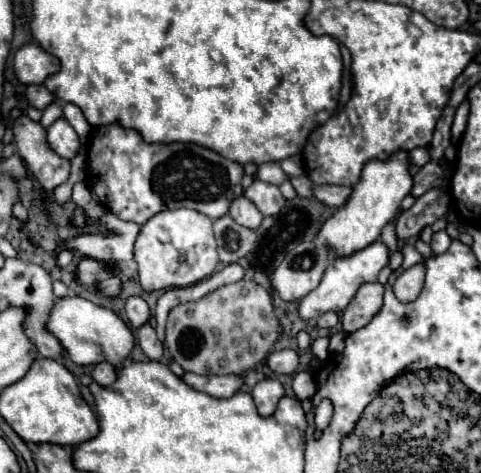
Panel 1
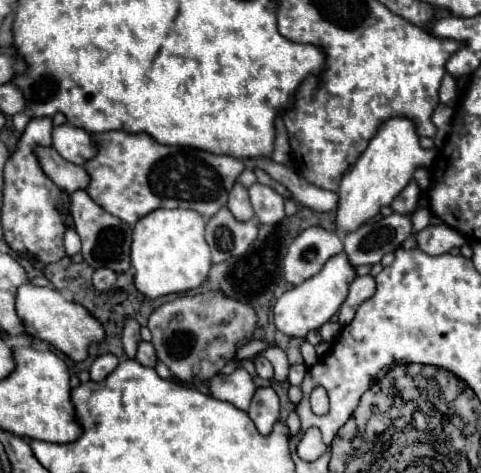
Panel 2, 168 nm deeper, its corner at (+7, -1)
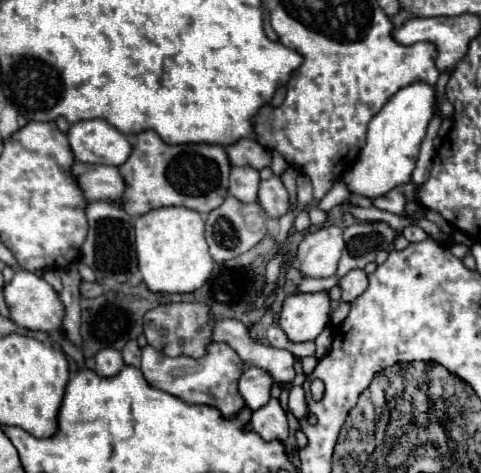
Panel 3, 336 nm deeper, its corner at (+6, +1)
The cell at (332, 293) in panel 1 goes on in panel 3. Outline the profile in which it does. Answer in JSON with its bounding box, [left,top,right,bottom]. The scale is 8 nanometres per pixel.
[282,292,330,342]

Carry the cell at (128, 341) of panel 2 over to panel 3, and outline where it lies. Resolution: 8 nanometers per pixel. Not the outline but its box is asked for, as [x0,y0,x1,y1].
[122,340,140,368]

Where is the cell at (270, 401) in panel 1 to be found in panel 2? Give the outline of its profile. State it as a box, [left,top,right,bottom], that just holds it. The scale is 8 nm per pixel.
[247,386,279,434]

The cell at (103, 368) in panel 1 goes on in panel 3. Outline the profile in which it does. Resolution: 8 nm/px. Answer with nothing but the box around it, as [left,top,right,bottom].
[96,348,124,376]

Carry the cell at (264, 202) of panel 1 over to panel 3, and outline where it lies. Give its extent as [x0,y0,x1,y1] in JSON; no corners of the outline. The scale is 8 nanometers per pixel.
[258,176,290,218]

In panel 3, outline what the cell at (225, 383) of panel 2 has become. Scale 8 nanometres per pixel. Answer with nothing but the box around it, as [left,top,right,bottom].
[238,366,274,412]

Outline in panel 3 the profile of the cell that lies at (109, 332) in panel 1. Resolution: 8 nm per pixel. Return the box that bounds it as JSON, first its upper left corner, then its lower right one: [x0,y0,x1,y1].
[4,270,64,332]

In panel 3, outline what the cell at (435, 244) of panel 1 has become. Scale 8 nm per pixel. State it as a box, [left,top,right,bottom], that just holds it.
[402,224,428,242]

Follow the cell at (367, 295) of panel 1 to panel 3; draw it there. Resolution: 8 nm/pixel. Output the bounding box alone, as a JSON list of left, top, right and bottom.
[338,270,368,302]

